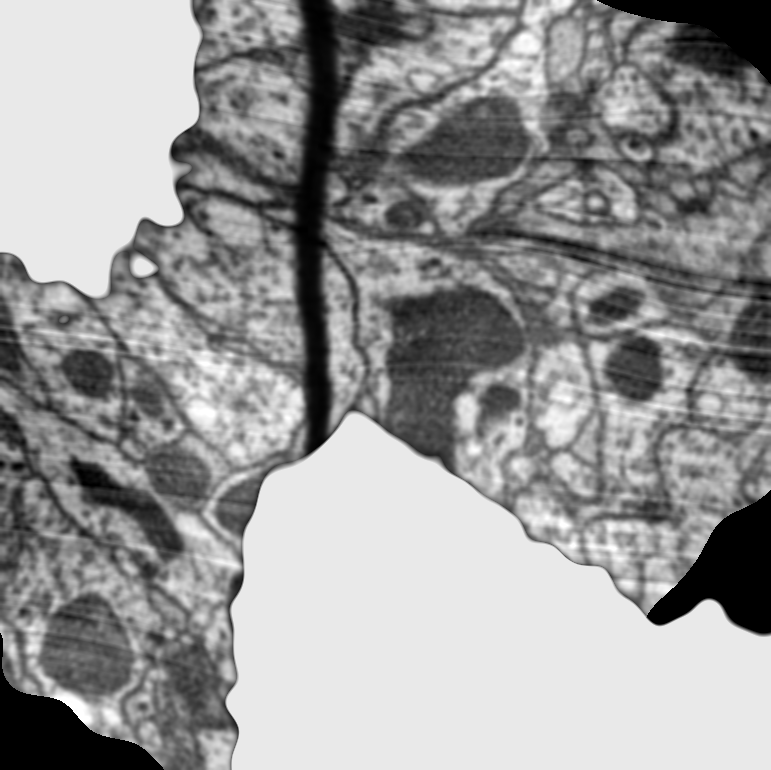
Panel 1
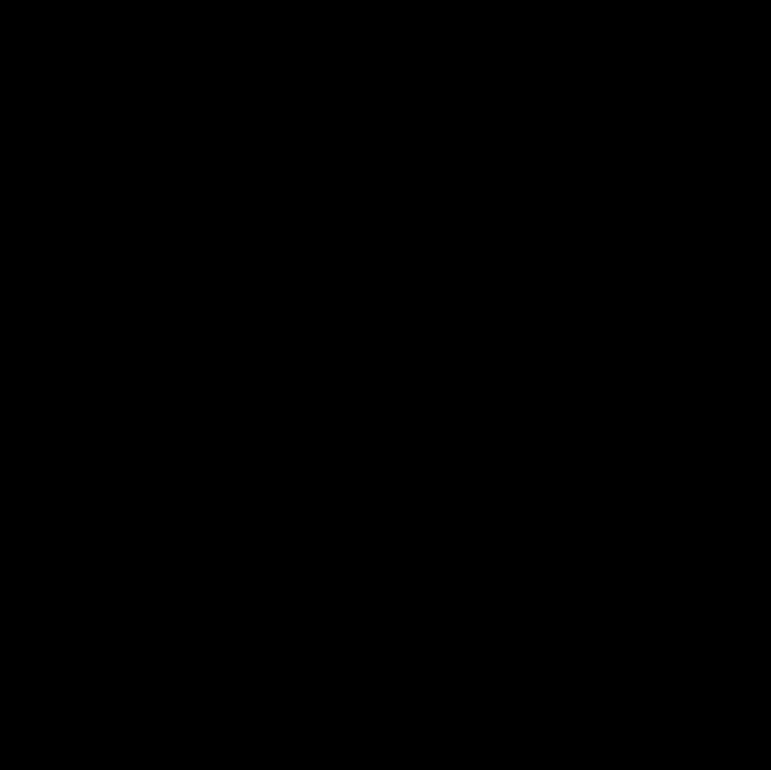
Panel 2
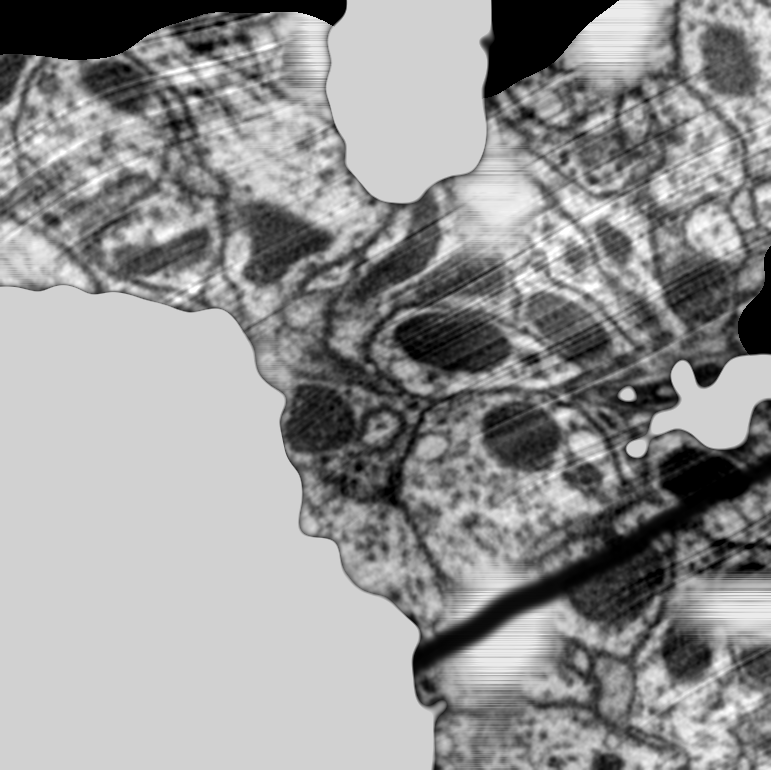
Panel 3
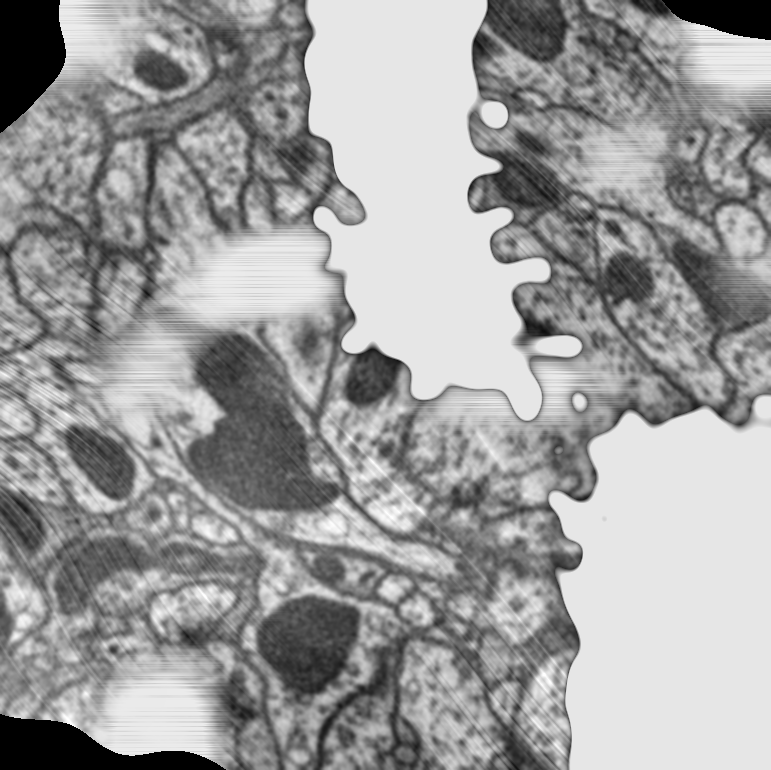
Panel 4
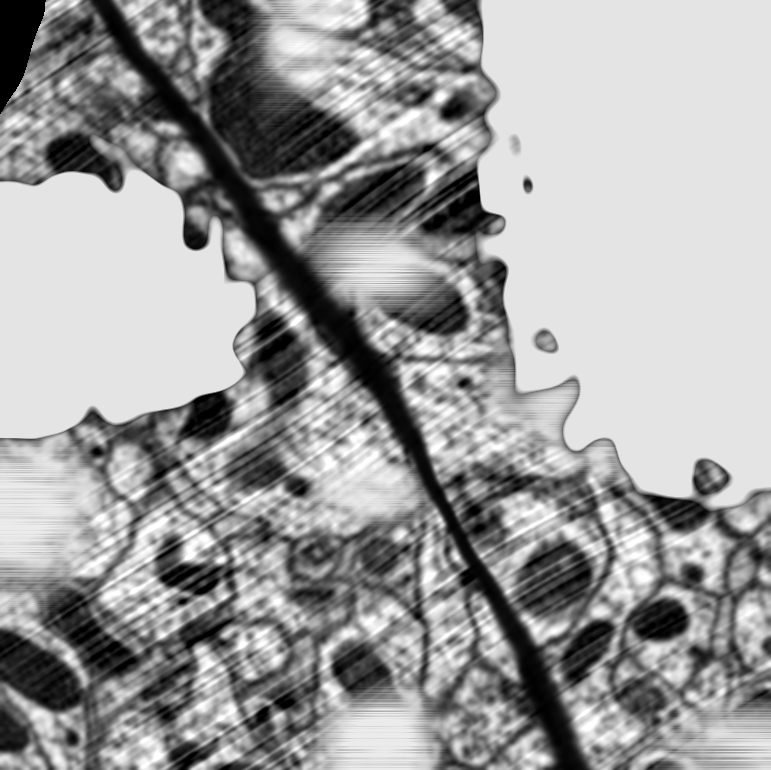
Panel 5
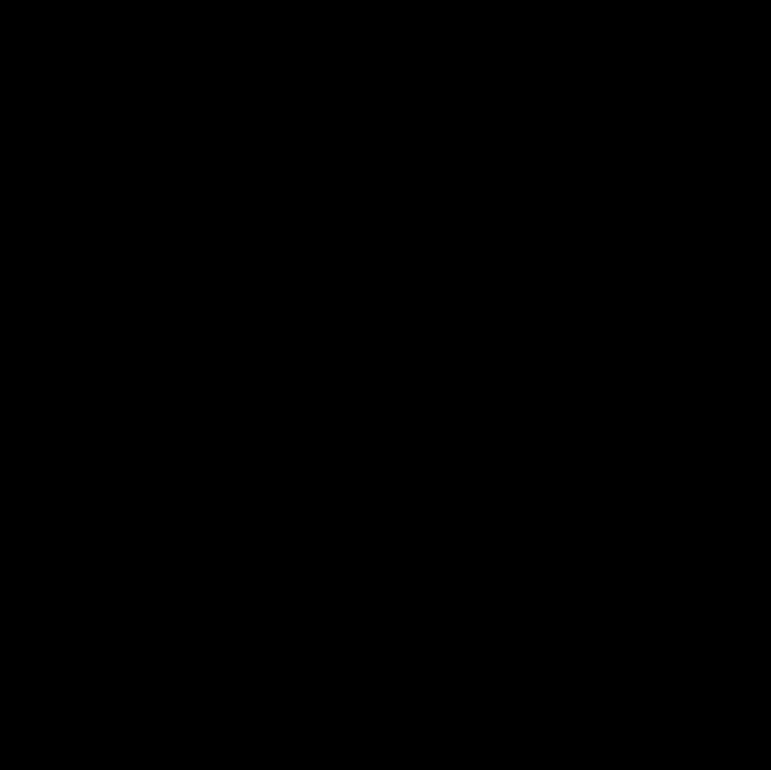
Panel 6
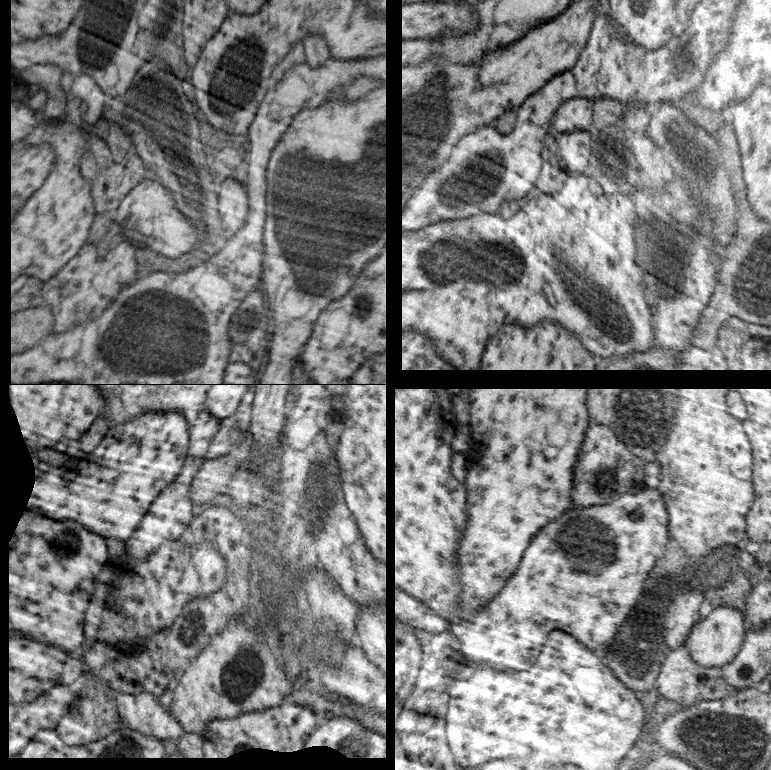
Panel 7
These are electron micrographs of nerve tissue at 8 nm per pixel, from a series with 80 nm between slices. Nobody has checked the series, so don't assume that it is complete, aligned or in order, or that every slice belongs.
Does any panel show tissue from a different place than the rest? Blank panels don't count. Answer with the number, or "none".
none

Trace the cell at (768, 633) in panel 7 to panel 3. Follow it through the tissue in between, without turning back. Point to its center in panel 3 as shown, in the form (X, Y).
(769, 205)

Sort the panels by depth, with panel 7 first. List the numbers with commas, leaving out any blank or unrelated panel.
7, 4, 1, 5, 3

